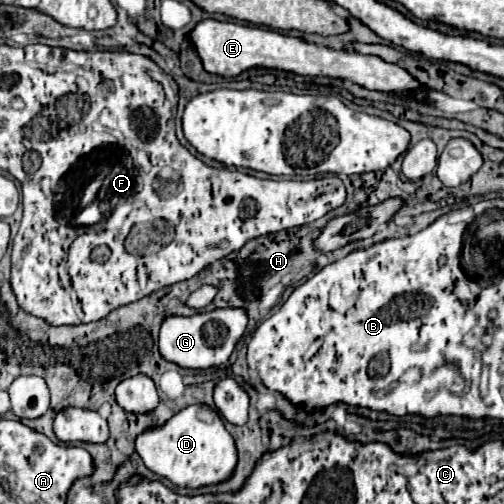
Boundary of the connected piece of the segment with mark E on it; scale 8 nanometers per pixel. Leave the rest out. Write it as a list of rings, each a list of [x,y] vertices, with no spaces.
[[[206,19],[200,21],[190,31],[190,41],[196,47],[196,53],[200,55],[204,69],[208,73],[216,73],[222,77],[236,77],[250,67],[262,67],[262,69],[276,69],[294,75],[310,75],[310,77],[324,75],[324,77],[346,79],[366,89],[386,91],[394,95],[404,95],[420,87],[420,83],[414,77],[410,77],[410,73],[406,73],[402,67],[394,63],[382,61],[380,57],[362,55],[356,51],[336,51],[316,43],[308,43],[308,41],[304,43],[302,39],[288,41],[288,35],[251,24],[222,23],[222,21]]]

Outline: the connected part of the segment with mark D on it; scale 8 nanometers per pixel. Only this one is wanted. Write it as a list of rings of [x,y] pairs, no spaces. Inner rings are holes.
[[[190,405],[166,421],[164,427],[142,433],[136,441],[136,453],[152,473],[168,479],[176,487],[188,489],[228,481],[238,463],[238,451],[232,435],[226,431],[218,413],[206,405]]]

